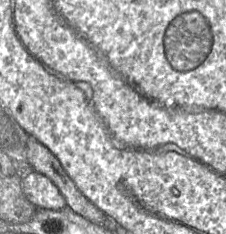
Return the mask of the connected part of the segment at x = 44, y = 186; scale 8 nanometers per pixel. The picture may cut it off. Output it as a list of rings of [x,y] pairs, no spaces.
[[[30,171],[21,176],[21,186],[26,198],[37,209],[61,210],[66,200],[56,185],[46,176]]]

